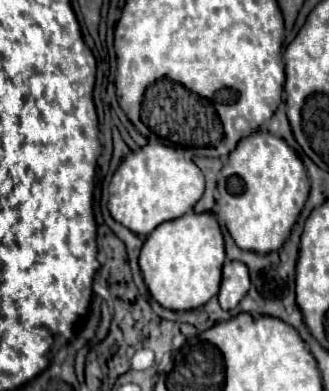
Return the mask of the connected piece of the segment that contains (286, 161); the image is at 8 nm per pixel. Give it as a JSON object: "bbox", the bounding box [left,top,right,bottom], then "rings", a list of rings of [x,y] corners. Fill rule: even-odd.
{"bbox":[213,131,309,253],"rings":[[[257,131],[235,147],[229,155],[229,167],[223,171],[217,181],[219,199],[213,207],[215,217],[225,223],[241,249],[255,253],[279,251],[309,195],[309,179],[301,159],[283,139]]]}

